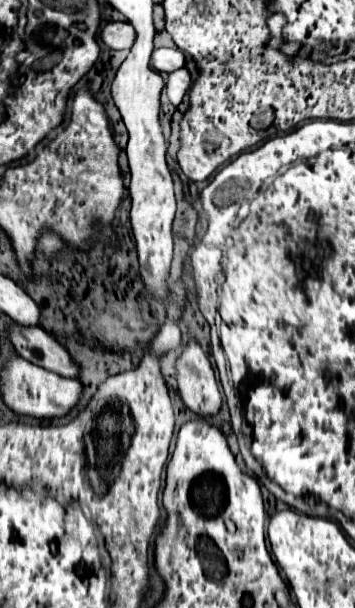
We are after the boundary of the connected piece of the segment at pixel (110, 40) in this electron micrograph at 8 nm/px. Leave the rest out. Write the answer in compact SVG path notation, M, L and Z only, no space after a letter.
M109 22L101 30L101 40L111 50L129 50L135 40L135 30L129 22Z

